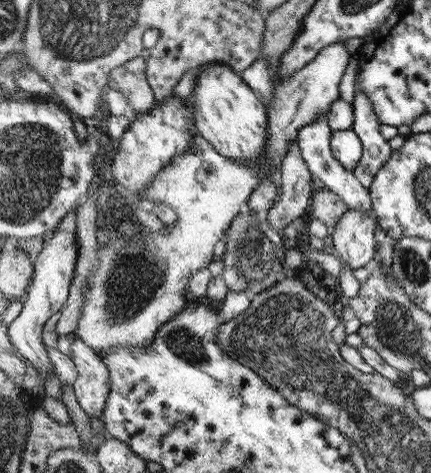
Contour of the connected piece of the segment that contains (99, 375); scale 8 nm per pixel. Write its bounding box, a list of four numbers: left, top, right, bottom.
[72,338,112,419]

